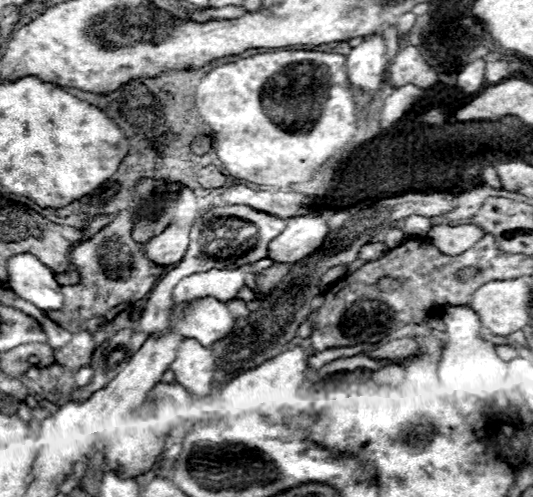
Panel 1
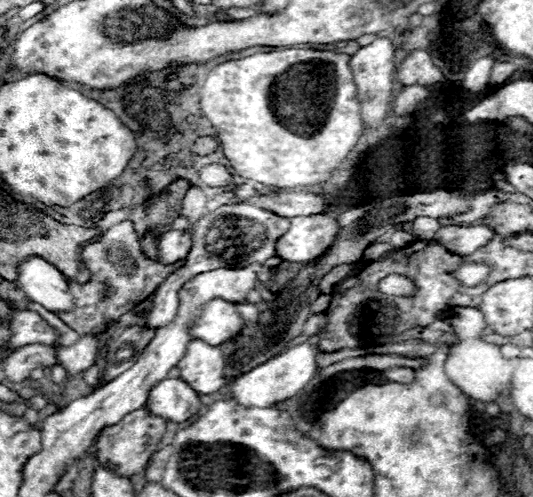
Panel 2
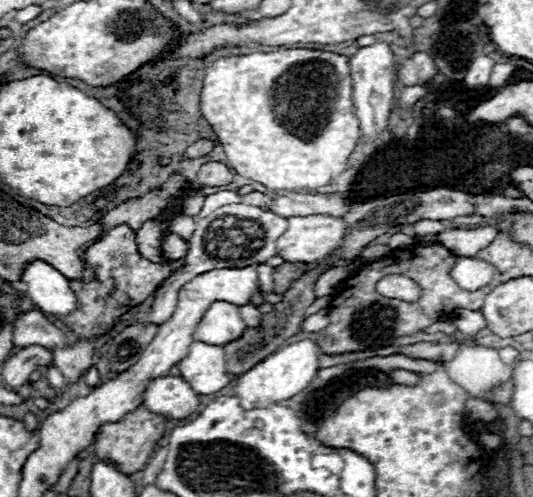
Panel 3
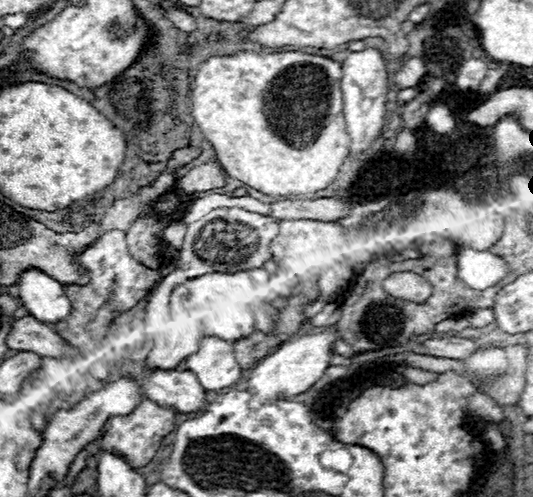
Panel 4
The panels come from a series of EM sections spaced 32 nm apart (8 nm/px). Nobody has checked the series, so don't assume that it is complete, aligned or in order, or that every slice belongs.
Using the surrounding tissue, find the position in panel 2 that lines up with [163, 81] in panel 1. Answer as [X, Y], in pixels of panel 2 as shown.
[169, 80]

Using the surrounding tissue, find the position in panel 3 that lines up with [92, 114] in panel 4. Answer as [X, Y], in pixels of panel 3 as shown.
[101, 110]

